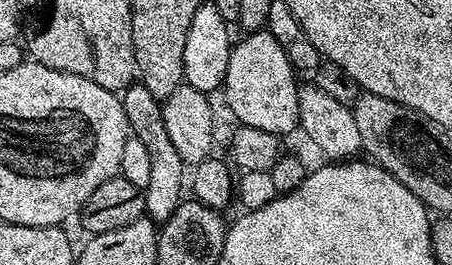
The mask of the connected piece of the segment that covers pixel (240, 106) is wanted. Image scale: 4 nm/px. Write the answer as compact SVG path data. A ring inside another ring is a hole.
M266 28L248 33L243 39L236 41L231 48L229 56L229 68L227 69L227 106L231 114L236 118L236 123L249 128L261 128L261 132L273 132L280 136L286 136L291 129L298 127L299 123L299 89L300 83L295 83L297 72L289 64L285 52L281 52L281 44L273 40L273 36Z

